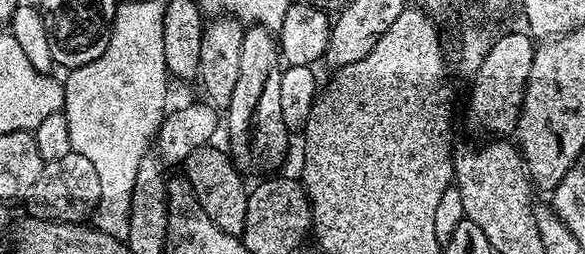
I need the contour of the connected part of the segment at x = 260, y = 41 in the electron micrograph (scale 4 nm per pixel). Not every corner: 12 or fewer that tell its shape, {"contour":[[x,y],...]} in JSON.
{"contour":[[248,26],[225,108],[244,176],[287,159],[276,36]]}

